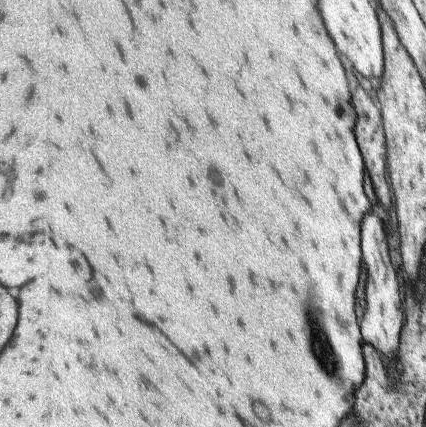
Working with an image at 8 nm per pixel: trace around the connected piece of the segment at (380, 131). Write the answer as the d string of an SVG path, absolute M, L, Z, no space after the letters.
M359 86L353 92L355 98L355 110L359 114L359 126L357 126L357 138L361 146L362 155L369 169L374 187L383 204L389 204L392 184L389 184L388 144L385 142L384 118L381 118L381 110L375 106L371 96Z

